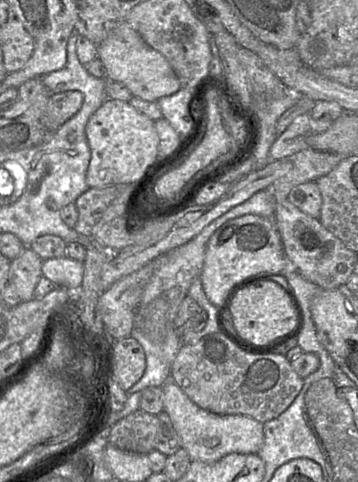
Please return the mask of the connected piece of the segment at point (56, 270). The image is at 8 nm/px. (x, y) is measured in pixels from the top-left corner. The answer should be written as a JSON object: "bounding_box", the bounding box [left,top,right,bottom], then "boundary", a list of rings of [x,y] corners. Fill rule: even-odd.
{"bounding_box":[42,256,83,292],"boundary":[[[64,256],[42,261],[42,274],[57,285],[77,292],[83,281],[83,263]]]}

